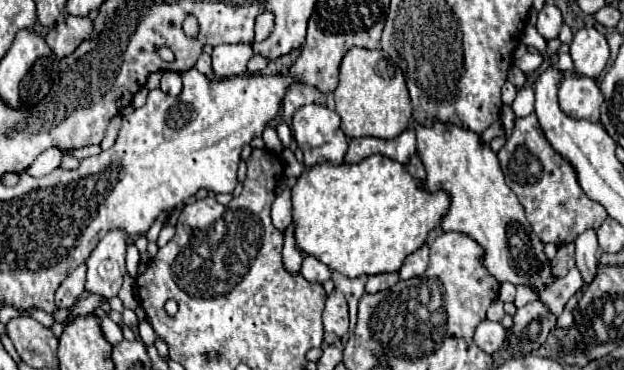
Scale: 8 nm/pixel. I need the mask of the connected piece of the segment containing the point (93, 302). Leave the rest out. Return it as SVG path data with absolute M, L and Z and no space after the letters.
M89 296L89 298L85 298L85 300L81 300L71 312L69 312L69 316L67 316L67 320L73 320L75 316L83 316L83 314L89 314L89 312L93 312L93 310L97 310L99 306L101 306L101 296Z

